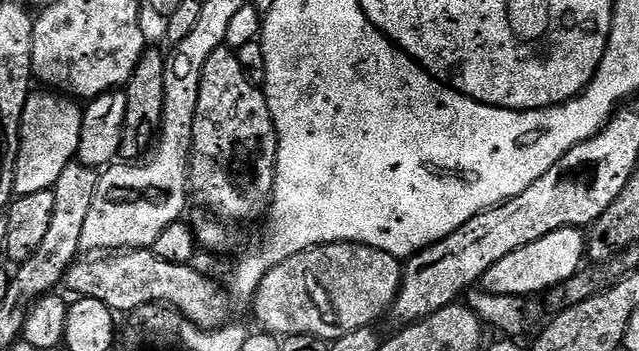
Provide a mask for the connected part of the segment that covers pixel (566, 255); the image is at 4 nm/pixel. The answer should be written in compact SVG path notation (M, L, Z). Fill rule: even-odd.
M564 228L539 238L539 242L531 242L531 246L523 246L523 250L515 250L507 254L507 258L499 258L487 274L479 282L485 292L496 296L528 296L536 297L536 292L545 292L548 288L560 289L571 277L582 271L587 260L587 236L582 229Z

